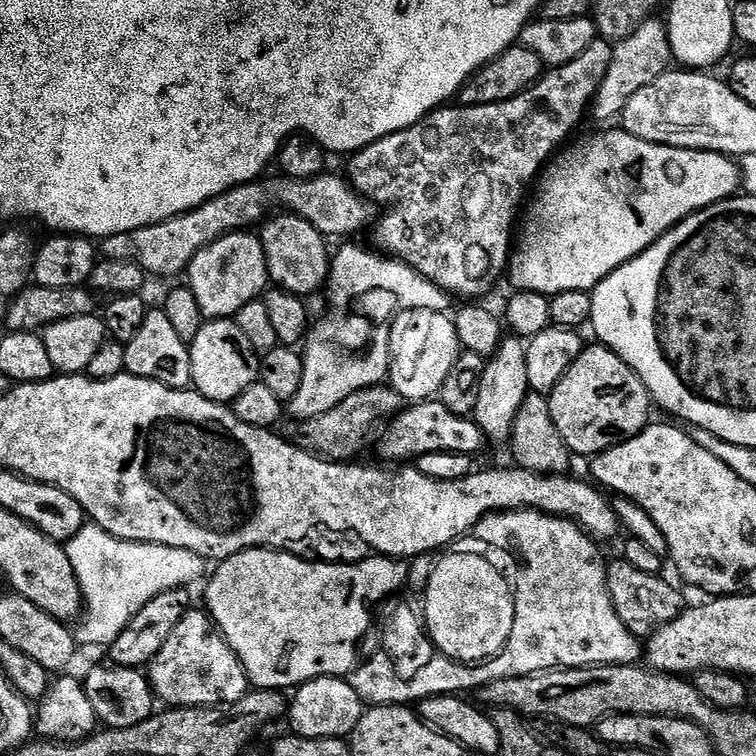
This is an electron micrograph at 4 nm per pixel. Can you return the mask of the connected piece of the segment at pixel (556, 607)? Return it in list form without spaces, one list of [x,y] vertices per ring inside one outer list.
[[[513,508],[510,512],[490,512],[476,523],[475,532],[484,540],[491,541],[492,544],[503,546],[514,546],[524,556],[524,561],[527,563],[527,571],[524,572],[524,579],[520,583],[519,607],[515,615],[515,627],[511,631],[511,641],[507,644],[506,650],[502,654],[498,654],[493,660],[486,660],[483,664],[461,664],[459,660],[451,660],[449,656],[443,653],[435,652],[431,643],[425,642],[420,649],[416,650],[416,638],[424,634],[424,626],[419,618],[419,615],[414,614],[410,608],[404,608],[396,611],[392,618],[387,622],[384,634],[382,636],[382,650],[378,651],[368,662],[364,661],[349,675],[349,684],[354,688],[361,701],[366,706],[371,707],[387,707],[387,706],[404,706],[414,704],[426,697],[446,696],[455,694],[468,694],[473,690],[479,690],[485,687],[490,682],[496,682],[502,678],[518,678],[526,674],[534,674],[542,670],[550,670],[551,668],[590,668],[598,664],[636,664],[639,661],[639,656],[642,656],[641,641],[626,627],[622,622],[622,618],[618,618],[618,614],[612,605],[612,599],[608,593],[608,570],[606,567],[606,559],[600,553],[601,545],[593,540],[584,529],[578,527],[573,520],[565,520],[563,516],[548,516],[544,512],[538,512],[534,508]]]

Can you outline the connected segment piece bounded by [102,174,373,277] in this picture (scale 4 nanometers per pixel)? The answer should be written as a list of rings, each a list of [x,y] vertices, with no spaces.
[[[280,174],[277,175],[277,180],[265,179],[263,182],[239,184],[237,188],[223,192],[218,198],[207,200],[201,208],[195,208],[193,212],[183,212],[181,216],[163,220],[154,226],[130,230],[126,234],[103,237],[103,259],[140,264],[149,277],[176,276],[179,272],[181,275],[187,273],[194,254],[198,254],[198,250],[202,250],[210,242],[222,238],[228,232],[255,229],[269,215],[268,207],[271,204],[276,210],[301,216],[325,238],[355,237],[352,235],[362,231],[367,226],[368,219],[370,224],[373,209],[361,199],[343,175],[328,175],[311,176],[308,180],[293,180],[290,176]]]

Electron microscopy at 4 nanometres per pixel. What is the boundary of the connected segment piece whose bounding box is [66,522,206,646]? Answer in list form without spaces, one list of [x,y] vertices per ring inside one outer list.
[[[91,522],[85,523],[84,528],[74,534],[66,547],[80,583],[83,612],[78,624],[78,640],[81,645],[111,646],[150,598],[172,588],[187,589],[206,567],[204,557],[190,550],[119,540]]]

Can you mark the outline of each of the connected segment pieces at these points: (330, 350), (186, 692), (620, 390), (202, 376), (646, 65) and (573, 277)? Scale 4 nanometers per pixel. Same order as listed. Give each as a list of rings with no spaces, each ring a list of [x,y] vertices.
[[[348,242],[345,248],[335,249],[330,260],[330,279],[327,291],[332,291],[328,300],[328,313],[324,320],[315,321],[303,345],[304,369],[302,370],[302,386],[298,386],[298,394],[287,401],[286,412],[293,421],[299,422],[306,418],[318,418],[318,414],[326,414],[326,410],[334,410],[342,398],[350,398],[363,388],[373,388],[375,384],[384,384],[388,380],[388,333],[390,325],[399,312],[425,308],[435,312],[448,312],[449,293],[444,292],[434,282],[430,282],[422,274],[403,264],[375,251],[367,252],[364,248]]]
[[[185,611],[162,650],[146,665],[152,695],[168,708],[202,708],[233,704],[250,690],[250,681],[238,654],[226,642],[207,611]]]
[[[599,342],[593,345],[593,348],[592,345],[585,347],[582,355],[574,362],[574,366],[570,366],[566,374],[562,374],[558,386],[554,386],[554,390],[547,397],[554,426],[558,428],[558,433],[565,440],[566,446],[572,454],[585,458],[597,456],[600,452],[634,438],[642,429],[648,427],[650,423],[648,415],[654,412],[654,401],[635,370],[626,362],[622,362],[617,352],[612,352]]]
[[[235,319],[210,320],[198,330],[198,338],[190,341],[190,351],[192,354],[192,384],[195,391],[208,400],[213,400],[219,404],[228,406],[233,400],[246,390],[246,386],[257,383],[260,379],[260,356],[250,346],[250,341],[242,335],[242,330],[238,330]]]
[[[653,18],[642,22],[638,30],[634,30],[624,40],[619,41],[612,49],[612,61],[606,70],[606,78],[602,78],[602,86],[598,86],[596,98],[592,102],[591,115],[596,115],[600,120],[612,120],[623,113],[626,102],[642,90],[642,86],[650,86],[654,78],[669,71],[673,63],[668,30],[665,21]]]
[[[623,130],[600,132],[597,136],[588,136],[585,140],[578,141],[577,144],[571,144],[569,143],[551,161],[550,166],[545,167],[541,171],[535,181],[534,191],[527,201],[526,211],[523,213],[522,223],[519,225],[518,235],[515,237],[514,247],[510,253],[506,269],[506,280],[513,284],[511,287],[515,291],[537,292],[549,298],[566,290],[592,292],[614,269],[621,268],[629,260],[633,260],[638,253],[645,252],[658,237],[667,234],[674,225],[681,224],[686,217],[693,216],[696,212],[710,207],[711,204],[717,204],[723,200],[731,200],[742,188],[739,163],[733,157],[723,156],[721,152],[700,152],[696,148],[671,148],[665,144],[651,144],[642,138],[634,138],[634,134]]]

